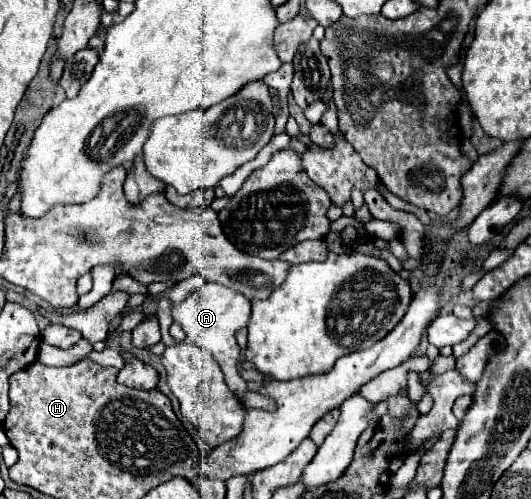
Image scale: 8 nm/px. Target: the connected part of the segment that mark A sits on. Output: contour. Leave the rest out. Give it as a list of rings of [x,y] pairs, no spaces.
[[[206,283],[200,293],[196,291],[186,301],[176,303],[172,309],[172,315],[174,315],[174,321],[182,325],[184,333],[186,333],[186,343],[194,343],[194,345],[200,345],[202,349],[208,349],[208,353],[212,353],[214,359],[218,361],[218,365],[226,377],[226,385],[234,393],[244,395],[248,391],[248,387],[246,387],[246,381],[238,373],[240,347],[236,343],[234,333],[248,325],[250,301],[242,293],[236,293],[230,287],[224,287],[218,283]]]

